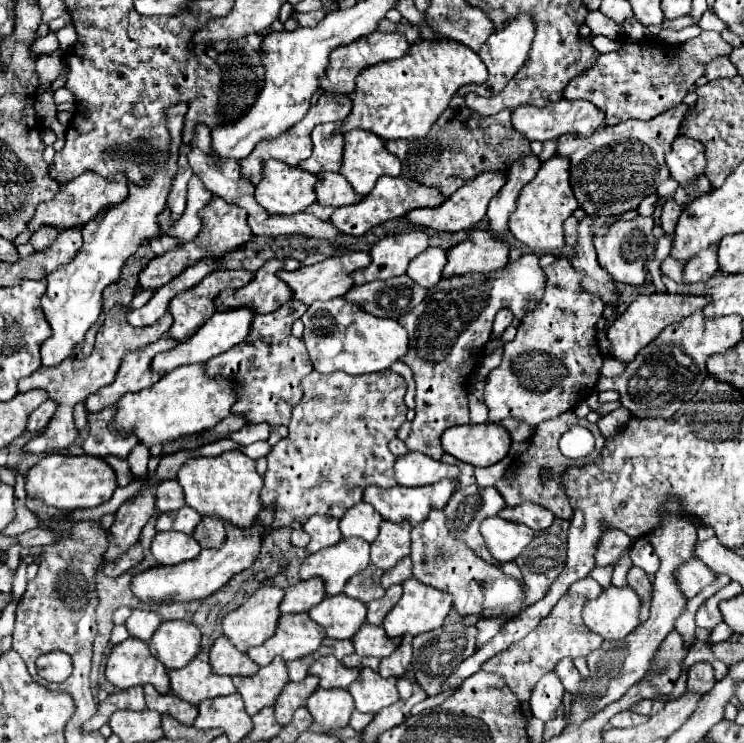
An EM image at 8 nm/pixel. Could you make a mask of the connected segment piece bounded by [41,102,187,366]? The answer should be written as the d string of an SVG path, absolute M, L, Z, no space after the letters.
M179 102L167 108L167 130L171 134L171 148L169 148L171 154L163 170L155 172L153 176L147 176L147 186L127 184L129 196L119 206L103 208L103 214L99 214L95 222L87 222L87 226L83 226L83 246L79 248L79 254L75 254L75 258L67 266L59 266L59 270L53 270L47 276L47 292L41 298L41 308L47 316L47 322L53 334L41 344L43 366L57 366L65 358L71 356L73 346L83 340L85 332L99 318L101 306L103 306L103 290L109 284L115 284L119 280L119 272L125 260L133 256L143 242L161 236L157 216L159 216L159 210L165 208L171 180L177 174L177 152L181 146L185 114L187 114L187 102Z

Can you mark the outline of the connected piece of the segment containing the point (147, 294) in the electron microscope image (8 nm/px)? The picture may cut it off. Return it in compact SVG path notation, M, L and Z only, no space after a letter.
M139 288L139 290L135 292L135 296L133 296L133 300L130 303L130 308L127 308L127 310L131 311L139 309L141 306L145 306L153 294L155 294L153 290L143 290L143 288Z

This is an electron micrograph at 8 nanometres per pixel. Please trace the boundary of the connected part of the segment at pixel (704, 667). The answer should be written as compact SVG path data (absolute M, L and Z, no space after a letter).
M697 662L695 666L691 666L689 678L687 678L687 692L707 694L707 690L711 690L713 684L715 684L715 678L709 662Z

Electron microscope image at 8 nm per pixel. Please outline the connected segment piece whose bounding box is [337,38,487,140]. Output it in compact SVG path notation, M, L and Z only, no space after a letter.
M421 38L411 44L411 50L403 58L379 62L359 72L353 92L353 110L337 132L345 134L347 130L363 128L383 140L425 136L461 86L483 84L485 80L487 68L469 46L451 38Z

